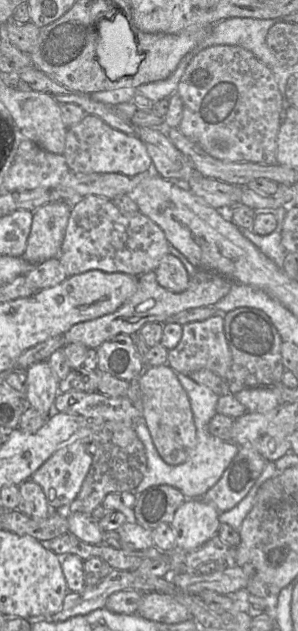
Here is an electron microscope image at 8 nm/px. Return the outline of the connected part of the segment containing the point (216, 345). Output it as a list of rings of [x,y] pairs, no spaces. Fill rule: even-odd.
[[[216,313],[203,321],[182,326],[182,337],[177,346],[168,351],[167,365],[178,374],[189,375],[206,369],[226,380],[232,356],[224,333],[224,314]]]

